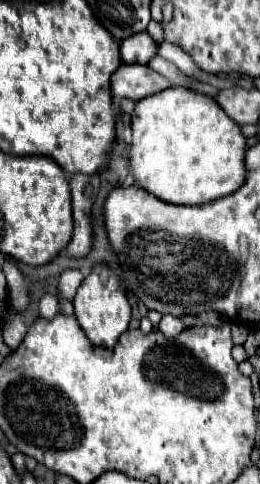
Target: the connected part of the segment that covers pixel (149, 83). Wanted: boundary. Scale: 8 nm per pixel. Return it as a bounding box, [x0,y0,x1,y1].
[112,63,170,101]

